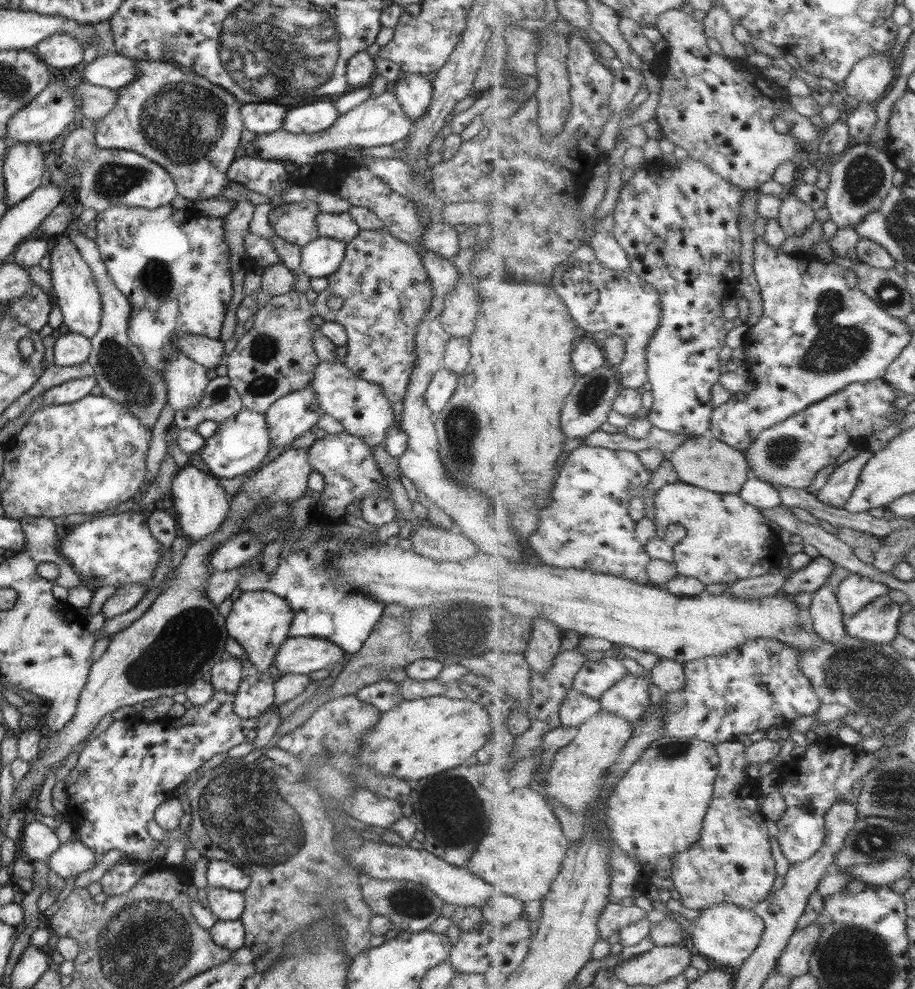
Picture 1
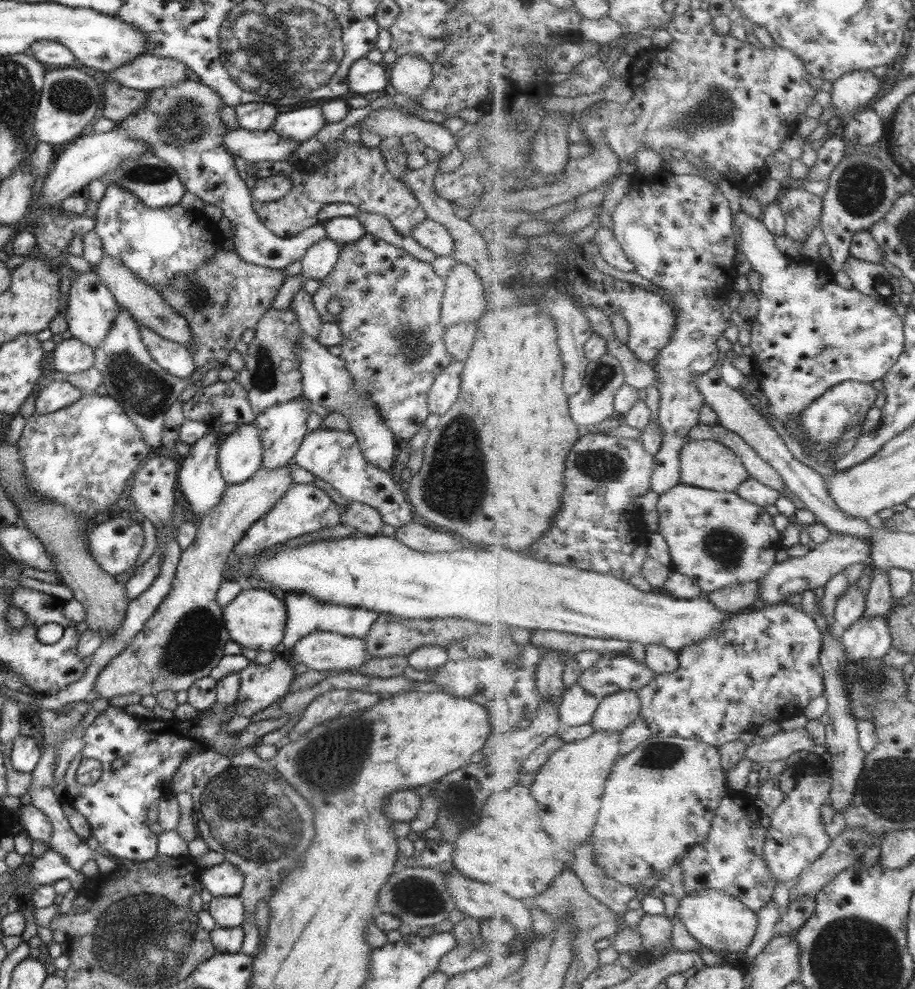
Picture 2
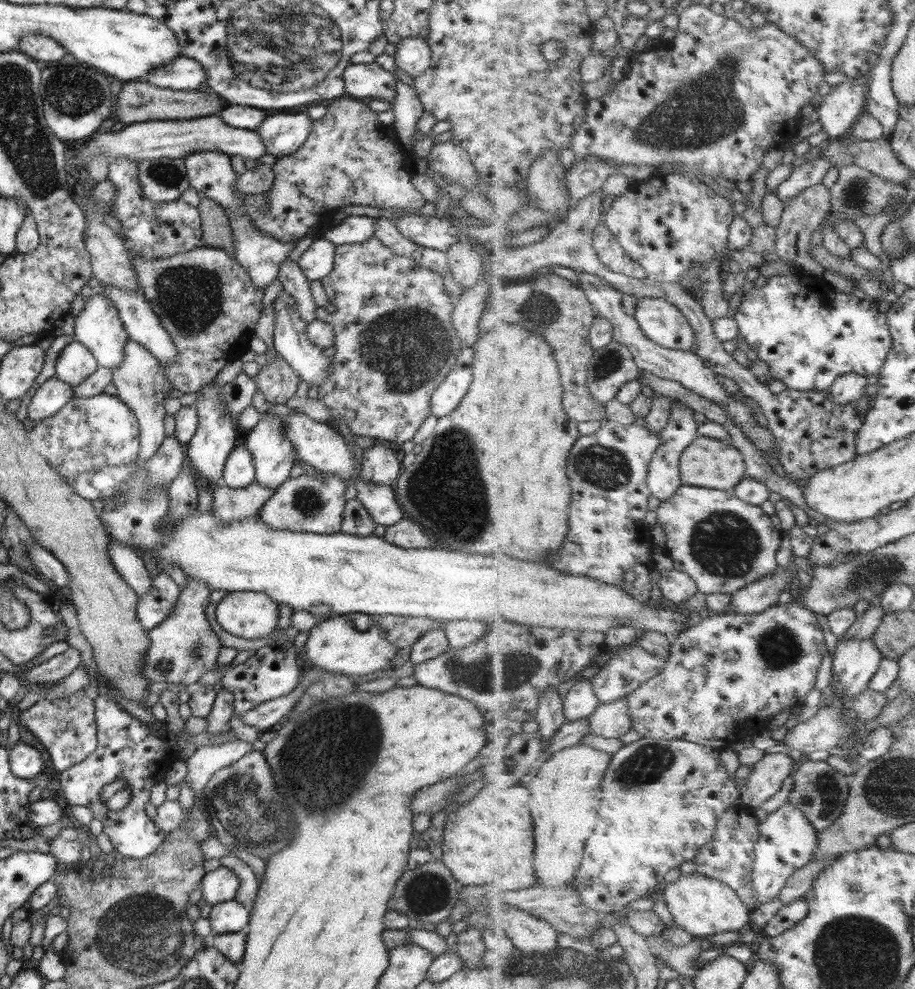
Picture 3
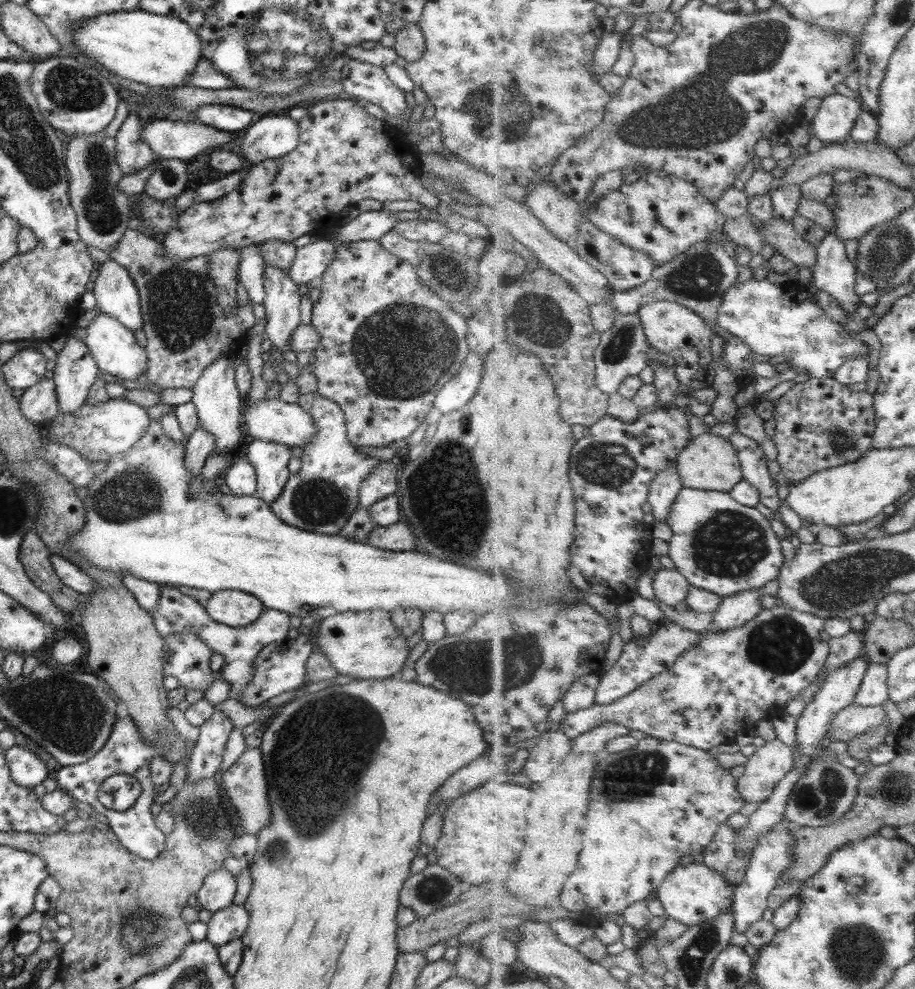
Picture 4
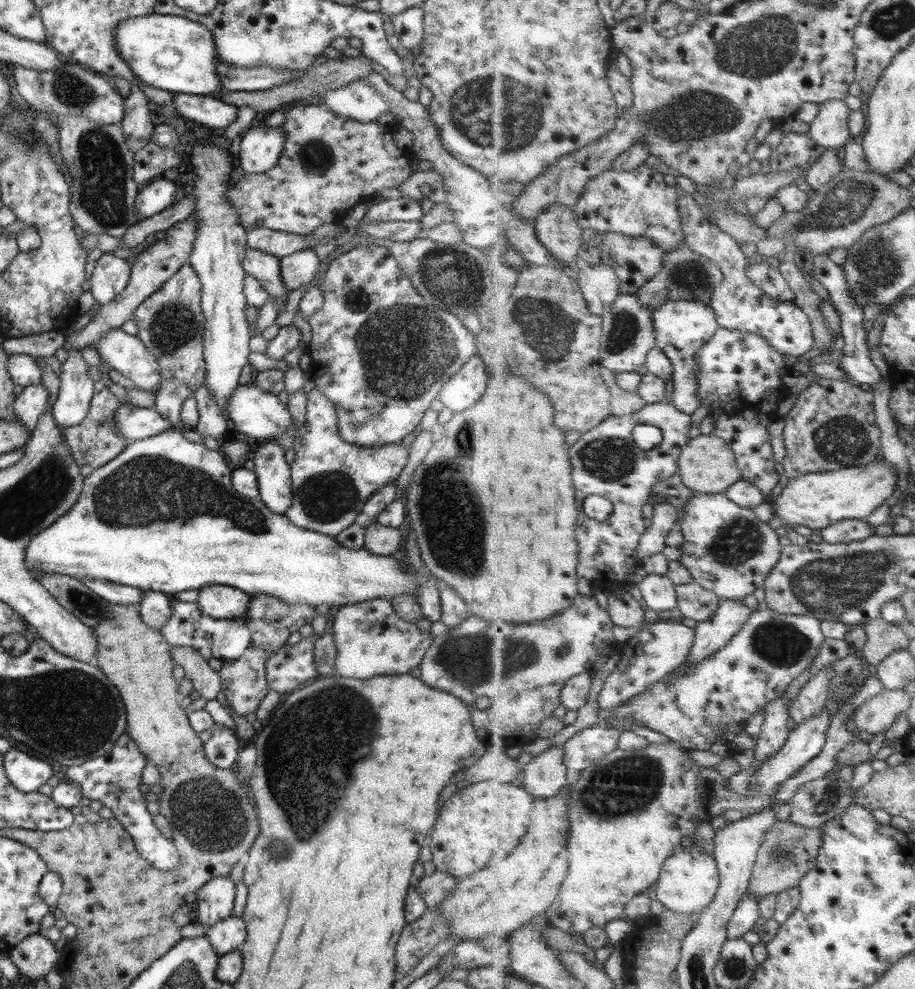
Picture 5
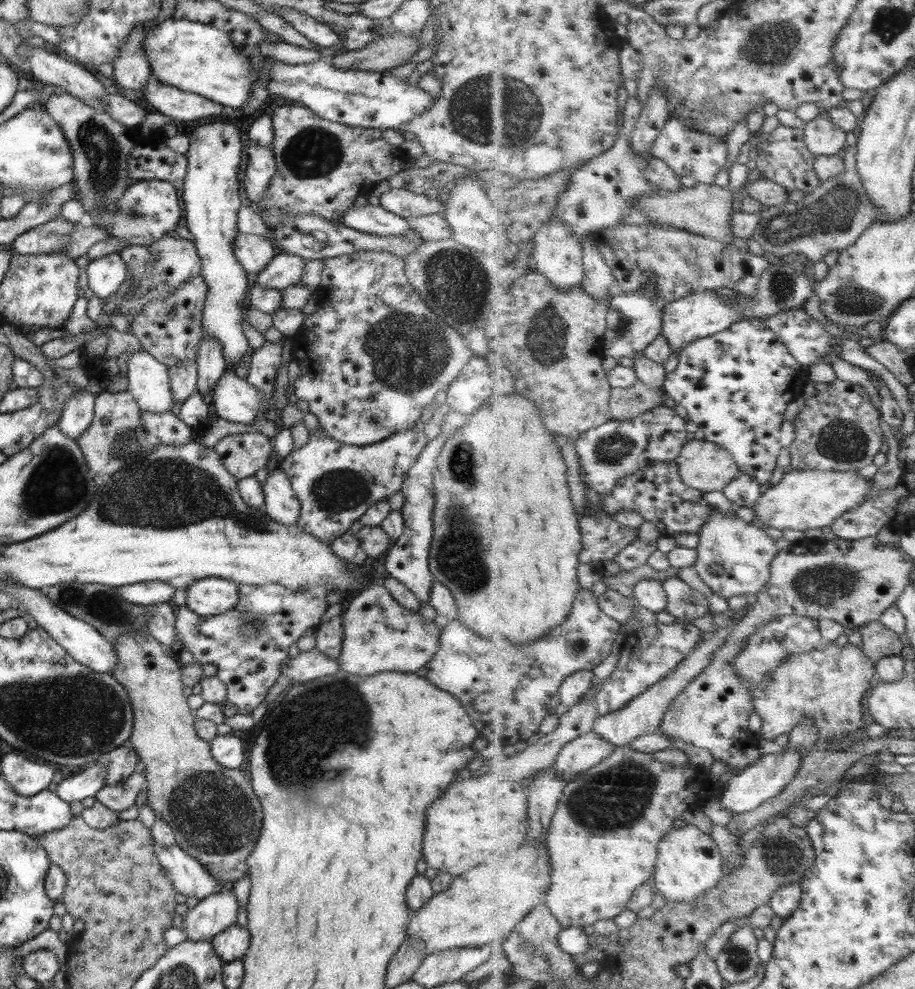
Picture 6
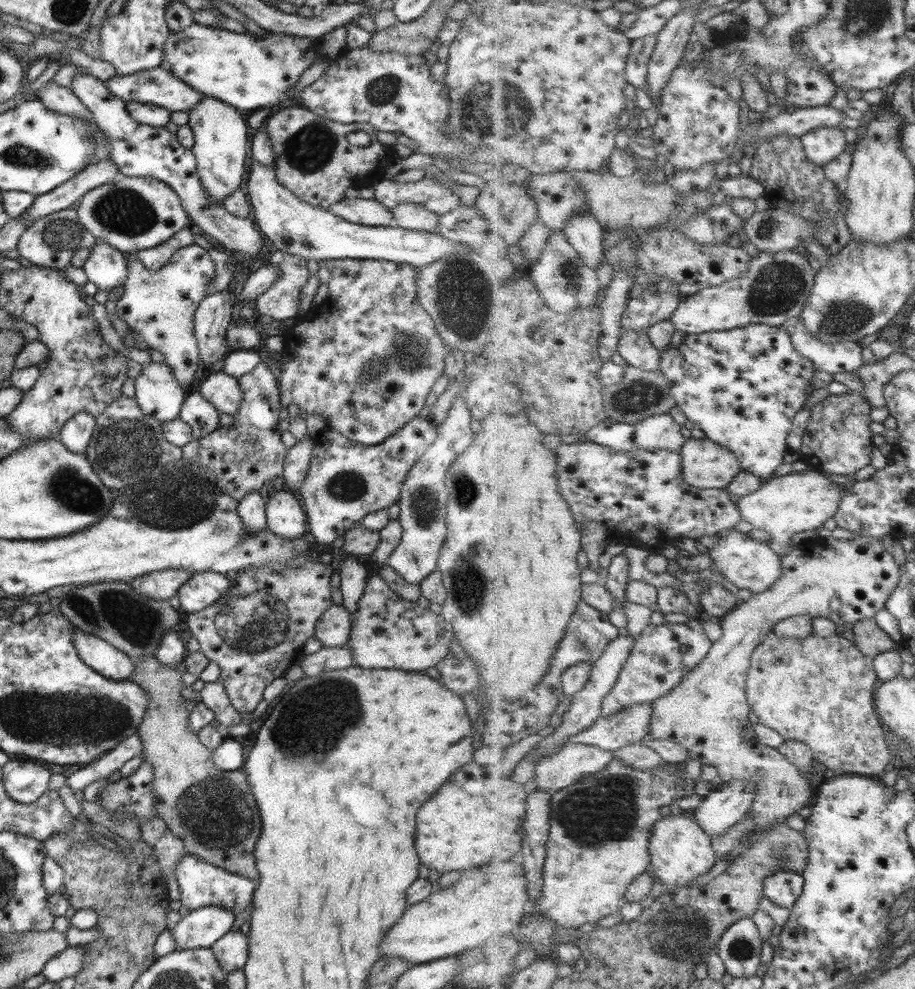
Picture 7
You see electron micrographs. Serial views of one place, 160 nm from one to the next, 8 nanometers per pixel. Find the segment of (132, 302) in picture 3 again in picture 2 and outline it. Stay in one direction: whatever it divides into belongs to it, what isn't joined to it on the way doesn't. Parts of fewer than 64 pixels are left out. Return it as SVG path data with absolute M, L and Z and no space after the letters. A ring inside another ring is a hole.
M138 324L141 343L145 346L151 359L167 374L183 380L189 378L196 370L191 354L181 345L160 338L152 330Z

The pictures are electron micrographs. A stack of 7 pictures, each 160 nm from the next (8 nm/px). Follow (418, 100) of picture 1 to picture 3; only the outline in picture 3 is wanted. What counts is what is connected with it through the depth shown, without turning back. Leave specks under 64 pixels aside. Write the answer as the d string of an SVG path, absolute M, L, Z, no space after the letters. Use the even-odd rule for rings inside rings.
M411 37L404 38L396 45L394 63L401 72L405 72L412 79L430 65L430 48L425 39Z

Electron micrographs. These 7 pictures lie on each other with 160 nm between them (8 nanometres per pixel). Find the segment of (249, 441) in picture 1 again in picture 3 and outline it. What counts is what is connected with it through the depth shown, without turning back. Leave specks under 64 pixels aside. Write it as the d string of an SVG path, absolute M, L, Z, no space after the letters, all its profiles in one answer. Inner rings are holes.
M244 444L234 446L229 451L222 468L220 482L228 488L239 489L254 481L253 457Z

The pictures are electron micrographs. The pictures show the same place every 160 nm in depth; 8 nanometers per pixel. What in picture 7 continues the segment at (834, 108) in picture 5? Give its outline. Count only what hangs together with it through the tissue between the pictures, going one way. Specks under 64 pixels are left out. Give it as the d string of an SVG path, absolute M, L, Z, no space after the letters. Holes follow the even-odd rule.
M819 127L805 133L802 143L811 162L824 166L848 150L850 141L844 127Z

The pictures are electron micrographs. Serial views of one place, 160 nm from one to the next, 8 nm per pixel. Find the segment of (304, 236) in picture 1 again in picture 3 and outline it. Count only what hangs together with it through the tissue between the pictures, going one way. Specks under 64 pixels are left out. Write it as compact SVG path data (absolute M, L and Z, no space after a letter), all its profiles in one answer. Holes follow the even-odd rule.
M333 99L326 106L323 118L312 121L309 136L305 142L287 156L277 157L272 164L275 173L273 184L266 194L243 194L241 206L243 214L249 218L249 224L259 232L279 240L279 242L296 243L317 224L321 214L343 206L371 206L385 210L387 213L399 211L405 215L415 215L426 200L415 189L409 179L411 156L407 155L400 146L393 130L377 123L376 113L369 109L366 101L358 99Z

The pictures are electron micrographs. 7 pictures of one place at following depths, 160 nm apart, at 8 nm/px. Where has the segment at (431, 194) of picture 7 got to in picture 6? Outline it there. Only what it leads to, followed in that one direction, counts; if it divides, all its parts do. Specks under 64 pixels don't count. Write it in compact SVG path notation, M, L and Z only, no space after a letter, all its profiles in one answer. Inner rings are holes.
M390 188L389 191L379 195L378 200L387 213L395 214L403 219L429 214L441 215L446 207L441 205L439 196L428 199L423 194L415 194L401 188Z

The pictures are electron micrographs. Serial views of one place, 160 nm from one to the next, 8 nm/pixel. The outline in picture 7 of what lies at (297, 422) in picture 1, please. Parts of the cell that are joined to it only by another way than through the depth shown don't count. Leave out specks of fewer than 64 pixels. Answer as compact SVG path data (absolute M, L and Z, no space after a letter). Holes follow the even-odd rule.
M276 490L264 506L266 529L284 539L303 537L306 524L304 512L296 494Z

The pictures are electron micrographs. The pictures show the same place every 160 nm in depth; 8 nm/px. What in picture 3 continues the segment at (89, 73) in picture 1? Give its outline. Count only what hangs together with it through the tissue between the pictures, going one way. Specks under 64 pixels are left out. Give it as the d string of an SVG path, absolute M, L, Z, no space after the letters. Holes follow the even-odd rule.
M177 57L168 63L150 68L142 80L151 86L171 90L196 90L199 84L205 84L204 70L196 60Z

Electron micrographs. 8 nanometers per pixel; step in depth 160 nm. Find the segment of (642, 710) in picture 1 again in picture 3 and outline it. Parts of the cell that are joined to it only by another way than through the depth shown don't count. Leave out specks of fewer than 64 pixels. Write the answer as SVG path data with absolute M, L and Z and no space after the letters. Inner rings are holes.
M626 698L611 704L600 704L589 721L592 734L604 738L620 739L633 729Z

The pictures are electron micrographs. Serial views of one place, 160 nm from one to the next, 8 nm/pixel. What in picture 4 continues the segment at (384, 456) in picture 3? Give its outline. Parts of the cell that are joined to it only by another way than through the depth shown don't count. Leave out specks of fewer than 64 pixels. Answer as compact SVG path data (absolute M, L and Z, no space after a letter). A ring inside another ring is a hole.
M381 461L359 483L358 505L368 508L377 499L396 494L397 461Z

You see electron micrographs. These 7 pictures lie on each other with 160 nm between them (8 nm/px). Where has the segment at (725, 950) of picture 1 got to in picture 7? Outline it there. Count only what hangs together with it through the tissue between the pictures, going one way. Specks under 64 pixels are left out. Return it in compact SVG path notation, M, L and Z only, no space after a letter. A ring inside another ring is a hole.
M665 816L653 827L650 840L652 854L651 872L654 877L667 886L667 889L691 884L697 876L707 874L718 856L715 854L713 838L696 822L693 817Z

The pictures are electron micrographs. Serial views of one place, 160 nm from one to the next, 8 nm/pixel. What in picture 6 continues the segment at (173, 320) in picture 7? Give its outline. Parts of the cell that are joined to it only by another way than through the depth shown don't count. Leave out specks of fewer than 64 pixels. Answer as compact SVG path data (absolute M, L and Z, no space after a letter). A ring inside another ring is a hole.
M169 234L147 246L126 246L117 254L125 264L126 274L131 276L130 288L133 288L134 292L130 298L121 301L117 306L117 312L128 319L133 318L147 302L164 299L169 293L174 293L181 282L191 276L199 276L201 272L193 242L171 238ZM181 362L175 366L169 366L168 381L173 404L169 410L176 412L179 405L196 392L195 362Z

